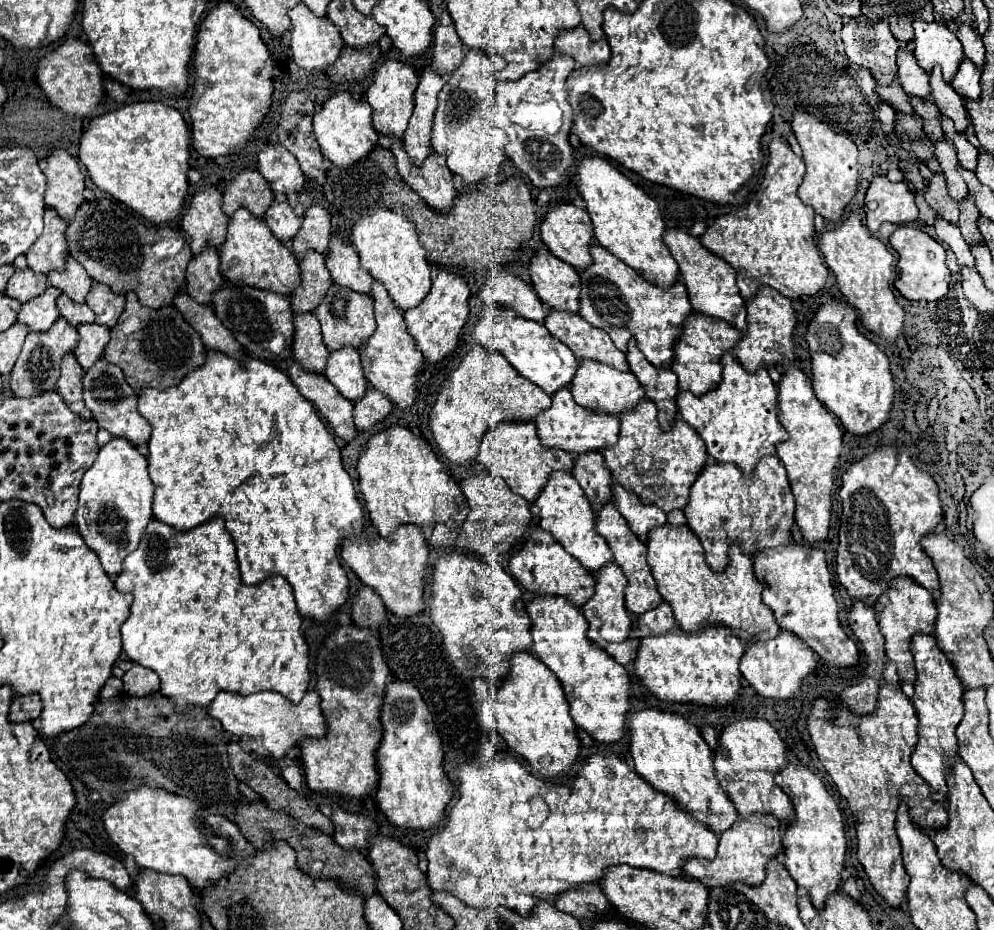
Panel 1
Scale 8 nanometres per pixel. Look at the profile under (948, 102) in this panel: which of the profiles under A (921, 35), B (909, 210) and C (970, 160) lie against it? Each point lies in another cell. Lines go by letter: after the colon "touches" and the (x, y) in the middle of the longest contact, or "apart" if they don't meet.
A: touches (941, 73)
B: apart
C: touches (953, 123)

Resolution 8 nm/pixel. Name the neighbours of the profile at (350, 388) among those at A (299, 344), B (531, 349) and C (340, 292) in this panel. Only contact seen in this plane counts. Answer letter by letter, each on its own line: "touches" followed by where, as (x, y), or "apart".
A: touches (326, 361)
B: apart
C: touches (343, 346)

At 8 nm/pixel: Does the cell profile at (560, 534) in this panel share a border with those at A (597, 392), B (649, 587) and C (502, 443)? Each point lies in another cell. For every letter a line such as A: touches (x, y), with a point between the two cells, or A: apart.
A: apart
B: touches (602, 536)
C: touches (547, 480)

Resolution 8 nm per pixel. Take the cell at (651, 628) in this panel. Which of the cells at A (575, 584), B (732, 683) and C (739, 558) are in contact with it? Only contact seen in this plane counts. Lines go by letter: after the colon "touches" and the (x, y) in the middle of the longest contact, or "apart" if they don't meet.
A: apart
B: touches (656, 634)
C: touches (672, 611)

